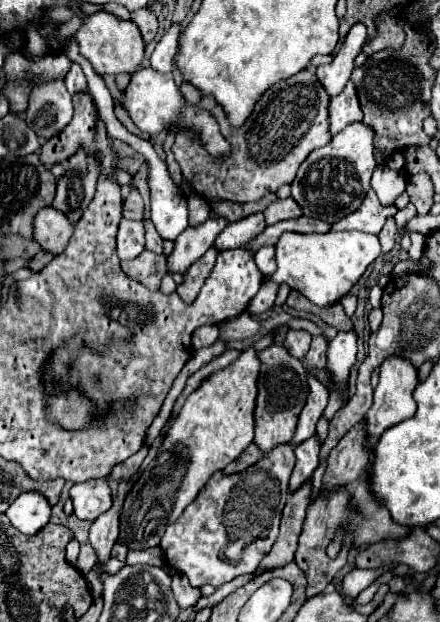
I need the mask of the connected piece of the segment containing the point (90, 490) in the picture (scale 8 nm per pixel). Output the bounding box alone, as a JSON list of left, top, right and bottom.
[69,478,113,520]

